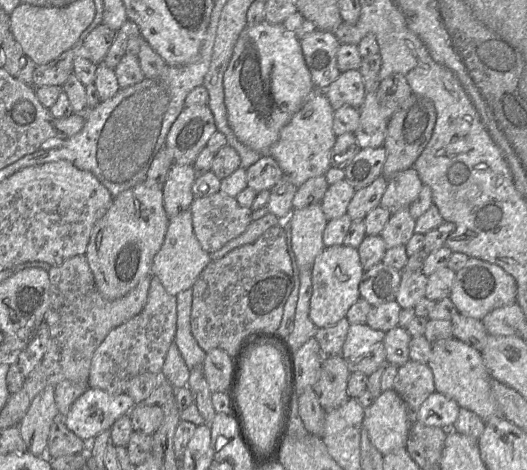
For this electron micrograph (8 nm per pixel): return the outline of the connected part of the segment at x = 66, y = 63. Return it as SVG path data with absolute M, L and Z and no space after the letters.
M71 48L63 52L54 60L37 66L33 73L33 86L63 86L70 74L73 73L73 58L80 51L79 48Z

